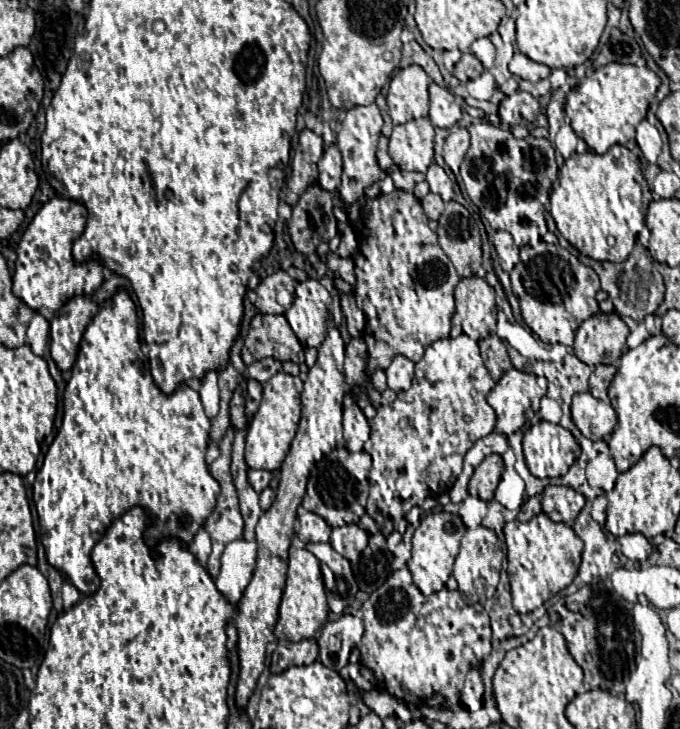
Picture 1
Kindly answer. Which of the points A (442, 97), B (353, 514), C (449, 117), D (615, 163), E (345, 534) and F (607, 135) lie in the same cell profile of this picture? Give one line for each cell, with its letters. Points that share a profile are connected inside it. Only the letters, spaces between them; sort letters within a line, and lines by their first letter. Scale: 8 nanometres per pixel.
A C
B
D
E
F

